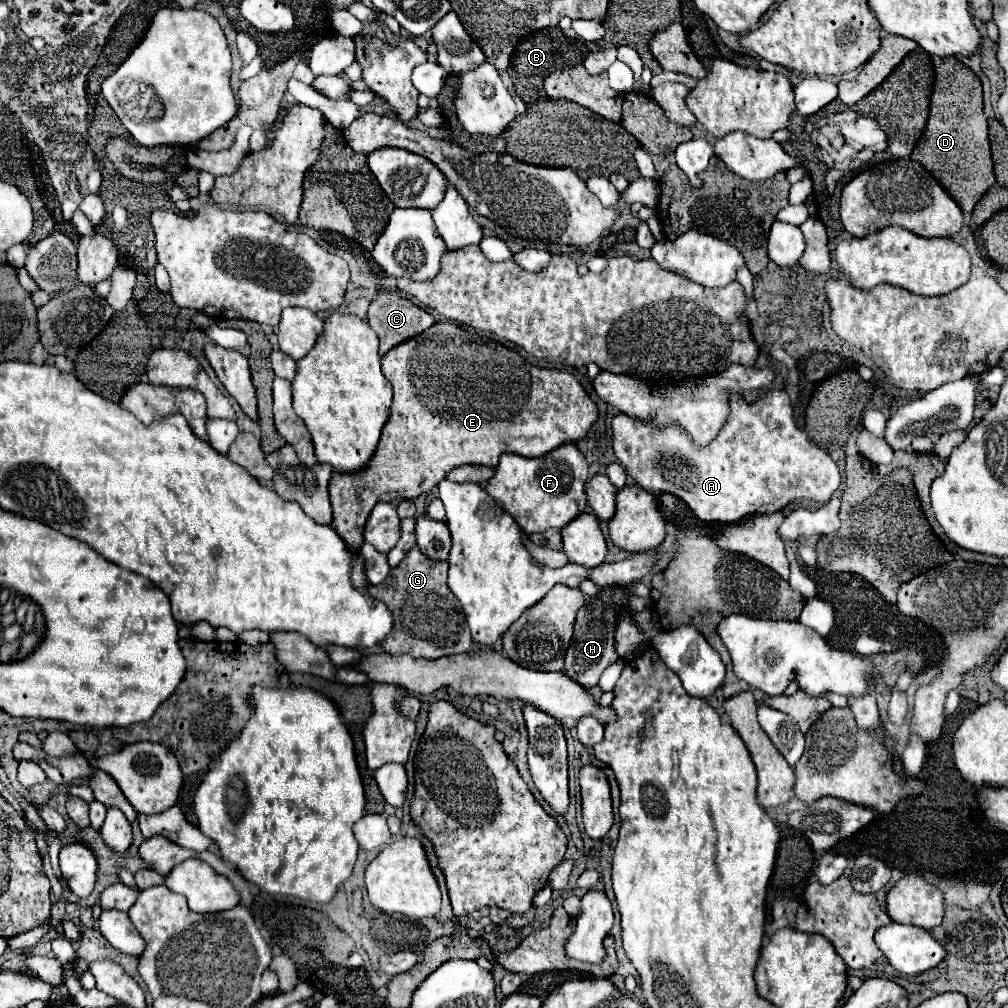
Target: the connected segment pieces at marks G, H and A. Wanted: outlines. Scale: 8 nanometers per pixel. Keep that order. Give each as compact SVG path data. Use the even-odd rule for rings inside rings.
M415 545L404 556L404 560L392 568L386 582L380 586L368 586L372 598L384 602L394 614L394 628L388 638L382 642L382 648L388 654L410 654L414 658L436 660L442 656L454 656L468 652L474 644L470 628L464 620L464 612L456 596L446 584L448 562L432 560Z
M618 586L602 588L596 598L592 598L592 600L586 598L586 606L576 616L574 636L572 636L570 648L566 650L564 674L570 676L572 680L580 682L584 688L596 686L600 680L600 674L618 658L618 654L614 650L614 622L616 622L620 608L628 608L626 598L622 596L620 588Z
M774 390L768 396L760 398L754 404L748 404L742 396L730 398L732 414L728 424L720 430L720 434L706 448L696 448L690 436L678 426L656 428L650 424L636 422L626 414L618 414L612 420L614 432L614 452L622 462L624 470L650 494L674 494L688 504L688 508L702 522L738 522L750 514L774 514L780 512L794 500L814 500L818 504L826 504L840 486L840 472L830 452L818 444L814 444L806 430L798 428L792 418L790 398L784 390Z

